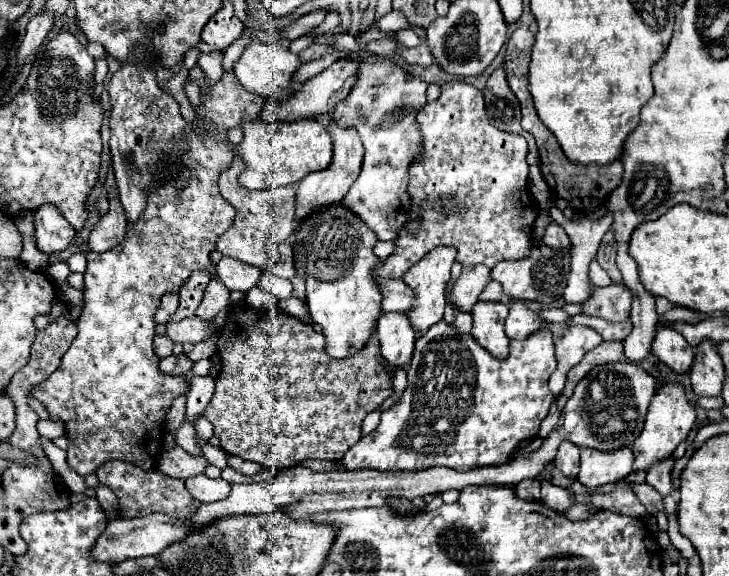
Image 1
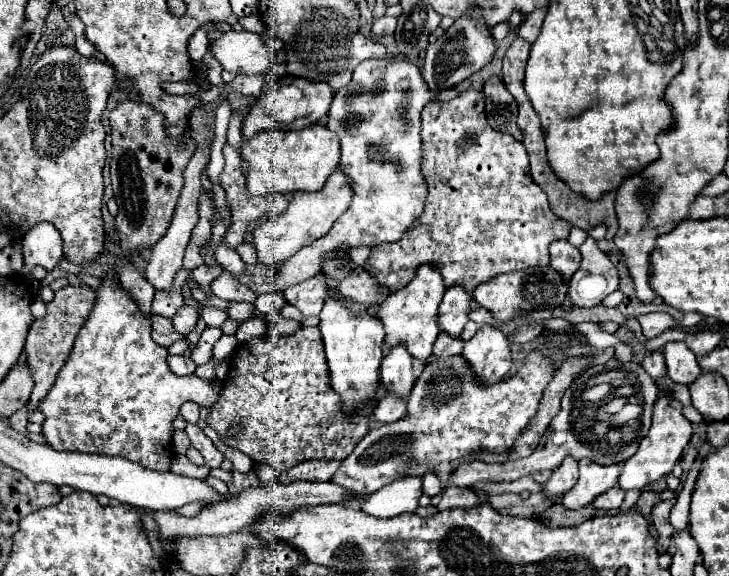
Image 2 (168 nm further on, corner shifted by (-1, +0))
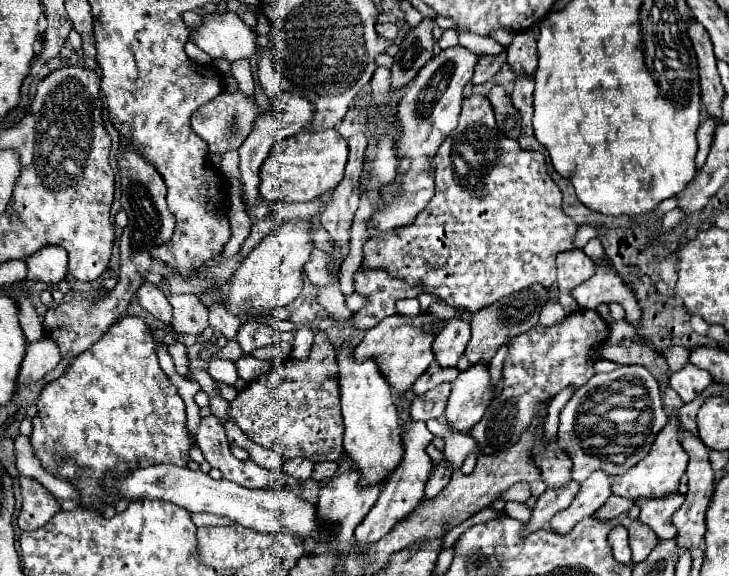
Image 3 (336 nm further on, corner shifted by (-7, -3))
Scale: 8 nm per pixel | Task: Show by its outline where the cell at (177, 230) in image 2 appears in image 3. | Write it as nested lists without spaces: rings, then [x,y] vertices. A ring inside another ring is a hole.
[[[242,90],[222,92],[212,102],[202,104],[192,114],[192,130],[208,142],[210,154],[224,154],[228,150],[238,150],[242,146],[242,138],[246,140],[252,132],[254,120],[258,118],[258,104],[254,98],[246,96]]]

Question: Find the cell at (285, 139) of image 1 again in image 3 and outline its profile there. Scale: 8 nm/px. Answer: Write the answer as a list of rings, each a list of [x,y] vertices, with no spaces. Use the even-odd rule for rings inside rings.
[[[336,130],[300,132],[276,144],[260,170],[260,196],[270,202],[312,202],[338,186],[348,158],[346,140]]]

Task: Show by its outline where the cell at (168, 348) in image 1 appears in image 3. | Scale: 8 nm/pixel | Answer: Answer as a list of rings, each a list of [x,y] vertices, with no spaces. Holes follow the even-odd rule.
[[[144,282],[138,292],[136,292],[136,298],[140,302],[140,306],[144,310],[148,310],[152,316],[156,316],[158,320],[170,324],[170,318],[172,318],[172,306],[168,304],[168,298],[164,296],[162,290],[158,290],[154,284],[150,282]]]

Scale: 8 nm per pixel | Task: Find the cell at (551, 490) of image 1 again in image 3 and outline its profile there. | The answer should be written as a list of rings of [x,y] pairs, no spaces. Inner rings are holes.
[[[680,494],[668,496],[664,500],[638,500],[640,512],[646,514],[646,524],[656,532],[658,538],[672,538],[674,526],[670,526],[670,518],[678,506],[682,506],[684,498]]]

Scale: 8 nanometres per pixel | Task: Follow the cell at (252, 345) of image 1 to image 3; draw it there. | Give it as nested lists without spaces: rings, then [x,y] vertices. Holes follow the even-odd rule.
[[[316,332],[314,346],[308,360],[288,358],[280,368],[270,370],[262,378],[250,382],[246,390],[238,392],[238,398],[230,402],[230,416],[242,428],[242,432],[256,444],[278,452],[284,460],[304,456],[312,462],[322,460],[340,460],[344,458],[342,450],[342,416],[340,408],[340,386],[338,386],[338,366],[335,350],[324,332]]]

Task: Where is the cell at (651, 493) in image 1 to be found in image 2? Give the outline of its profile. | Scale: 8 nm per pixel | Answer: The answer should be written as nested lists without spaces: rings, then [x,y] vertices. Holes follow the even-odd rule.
[[[674,499],[672,501],[658,501],[654,507],[652,507],[652,523],[654,527],[658,529],[660,533],[660,539],[658,539],[658,553],[666,553],[668,545],[670,545],[670,535],[674,533],[670,521],[668,521],[668,515],[670,515],[670,509],[674,505]]]

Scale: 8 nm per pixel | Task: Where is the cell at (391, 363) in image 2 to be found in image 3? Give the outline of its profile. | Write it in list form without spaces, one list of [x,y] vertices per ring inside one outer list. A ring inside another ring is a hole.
[[[414,420],[404,422],[404,450],[406,450],[404,460],[392,472],[392,476],[386,482],[386,486],[382,488],[380,498],[374,504],[374,508],[368,512],[368,516],[356,528],[356,532],[354,532],[354,546],[356,548],[368,548],[370,544],[384,538],[394,528],[394,524],[398,524],[402,518],[406,518],[422,502],[424,486],[426,486],[426,480],[432,472],[432,462],[430,462],[430,456],[424,452],[424,448],[432,438],[434,436],[428,432],[424,422],[414,422]]]

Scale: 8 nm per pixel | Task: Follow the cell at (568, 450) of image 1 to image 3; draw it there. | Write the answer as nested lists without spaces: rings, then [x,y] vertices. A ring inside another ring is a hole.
[[[570,482],[566,488],[556,488],[556,490],[546,490],[538,500],[536,500],[536,506],[532,508],[532,516],[530,520],[524,524],[524,530],[522,530],[522,536],[526,534],[532,534],[534,530],[542,530],[548,526],[550,518],[568,508],[572,498],[576,496],[578,492],[578,482]]]

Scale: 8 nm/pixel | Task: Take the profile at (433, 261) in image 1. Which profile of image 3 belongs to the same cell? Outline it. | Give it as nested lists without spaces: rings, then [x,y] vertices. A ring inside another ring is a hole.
[[[402,314],[384,318],[382,322],[378,322],[378,326],[374,326],[372,330],[368,330],[366,336],[364,336],[364,340],[354,348],[354,358],[358,362],[364,362],[366,358],[374,358],[374,362],[378,362],[380,374],[396,390],[394,394],[396,394],[398,406],[406,406],[408,404],[408,402],[402,402],[402,394],[412,388],[412,384],[416,382],[416,378],[434,360],[434,352],[432,352],[434,336],[430,332],[422,330],[422,324],[430,322],[430,320],[434,320],[434,316],[428,316],[428,314],[420,314],[416,318],[402,316]]]

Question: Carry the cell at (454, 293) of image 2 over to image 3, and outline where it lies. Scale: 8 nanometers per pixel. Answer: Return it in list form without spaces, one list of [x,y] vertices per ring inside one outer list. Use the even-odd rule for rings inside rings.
[[[458,318],[446,320],[446,326],[432,342],[436,364],[442,368],[454,368],[460,356],[464,354],[468,340],[470,340],[470,324],[466,320]]]

